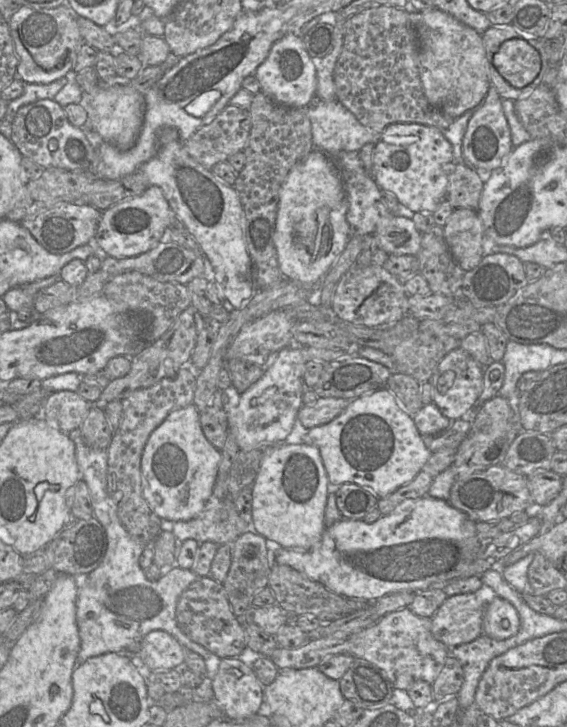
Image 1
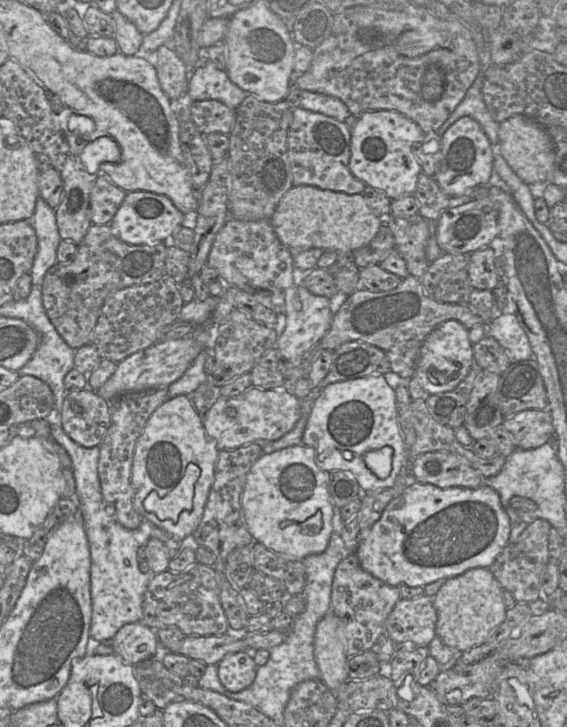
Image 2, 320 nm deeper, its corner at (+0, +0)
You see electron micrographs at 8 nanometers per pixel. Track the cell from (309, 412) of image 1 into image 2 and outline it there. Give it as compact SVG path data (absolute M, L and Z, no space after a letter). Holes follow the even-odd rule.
M251 387L234 398L219 397L202 421L207 434L216 441L218 450L235 450L257 440L274 441L288 433L301 417L300 399L286 390L265 390Z

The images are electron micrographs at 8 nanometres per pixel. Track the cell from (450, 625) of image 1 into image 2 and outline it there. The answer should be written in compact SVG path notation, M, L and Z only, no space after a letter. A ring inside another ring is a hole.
M433 597L401 598L386 619L385 635L396 644L412 642L417 647L428 647L436 637L436 623Z

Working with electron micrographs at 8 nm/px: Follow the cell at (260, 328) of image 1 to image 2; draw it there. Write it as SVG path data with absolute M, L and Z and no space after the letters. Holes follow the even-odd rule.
M193 337L158 341L118 362L113 375L96 392L111 402L122 394L168 387L185 373L201 351L202 347Z

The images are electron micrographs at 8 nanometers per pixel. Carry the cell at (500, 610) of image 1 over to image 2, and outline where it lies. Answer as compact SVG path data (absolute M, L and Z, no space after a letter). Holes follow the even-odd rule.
M474 568L447 579L433 597L437 612L436 636L446 645L461 652L483 644L506 617L506 606L503 601L503 589L497 579L487 568Z

